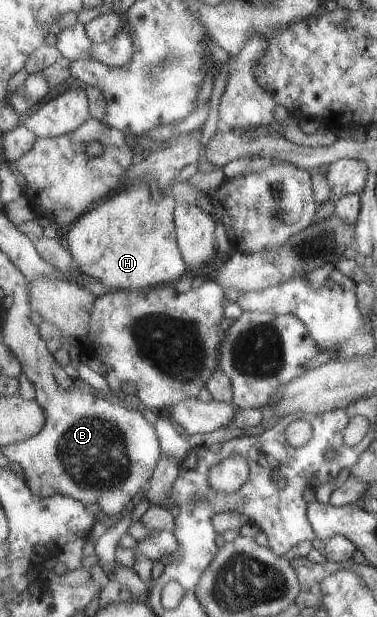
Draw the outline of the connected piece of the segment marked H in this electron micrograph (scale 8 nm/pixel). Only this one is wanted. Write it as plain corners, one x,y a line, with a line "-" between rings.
144,183
131,188
116,193
96,209
82,215
65,235
68,251
80,272
86,277
102,281
104,287
108,285
115,294
173,285
189,274
176,239
175,210
178,204
172,191
168,190
165,196
155,198
154,192

